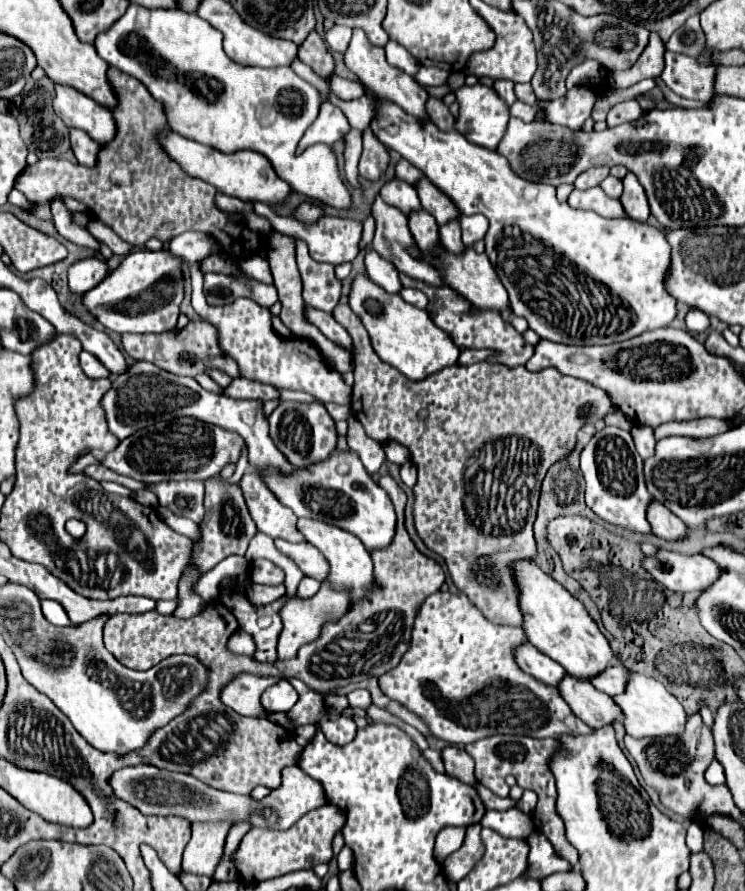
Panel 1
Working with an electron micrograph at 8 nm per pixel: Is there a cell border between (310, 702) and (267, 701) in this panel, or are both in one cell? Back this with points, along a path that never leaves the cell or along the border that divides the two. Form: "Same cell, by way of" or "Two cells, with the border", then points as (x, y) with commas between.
Two cells, with the border (285, 679), (292, 684), (299, 694), (298, 703), (293, 705), (290, 711), (285, 711)

